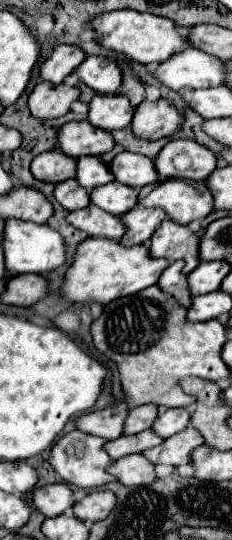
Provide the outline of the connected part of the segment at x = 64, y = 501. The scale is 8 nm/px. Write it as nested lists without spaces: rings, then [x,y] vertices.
[[[51,484],[35,488],[33,492],[33,504],[39,512],[43,512],[47,518],[61,516],[65,510],[71,510],[75,506],[75,494],[67,484]]]

